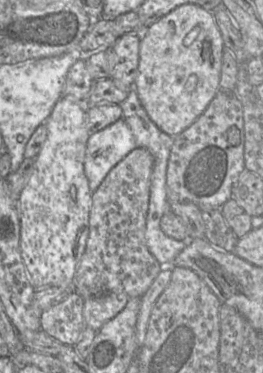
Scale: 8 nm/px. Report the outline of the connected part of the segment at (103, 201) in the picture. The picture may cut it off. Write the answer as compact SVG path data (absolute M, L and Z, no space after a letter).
M136 147L111 169L98 189L93 192L89 235L72 284L72 289L84 299L108 292L124 292L129 297L141 298L160 273L162 265L151 254L145 240L153 165L153 155L146 148Z

